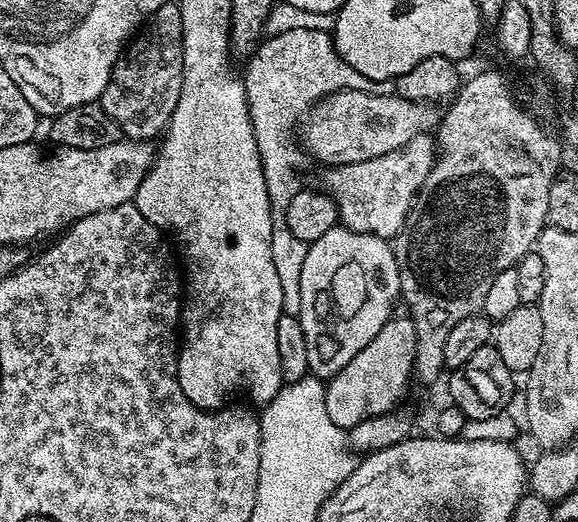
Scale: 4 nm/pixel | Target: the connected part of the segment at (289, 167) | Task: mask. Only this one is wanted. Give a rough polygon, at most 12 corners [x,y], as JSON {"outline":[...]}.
{"outline":[[305,28],[261,39],[242,79],[272,200],[287,213],[306,156],[294,137],[335,92],[390,96]]}

